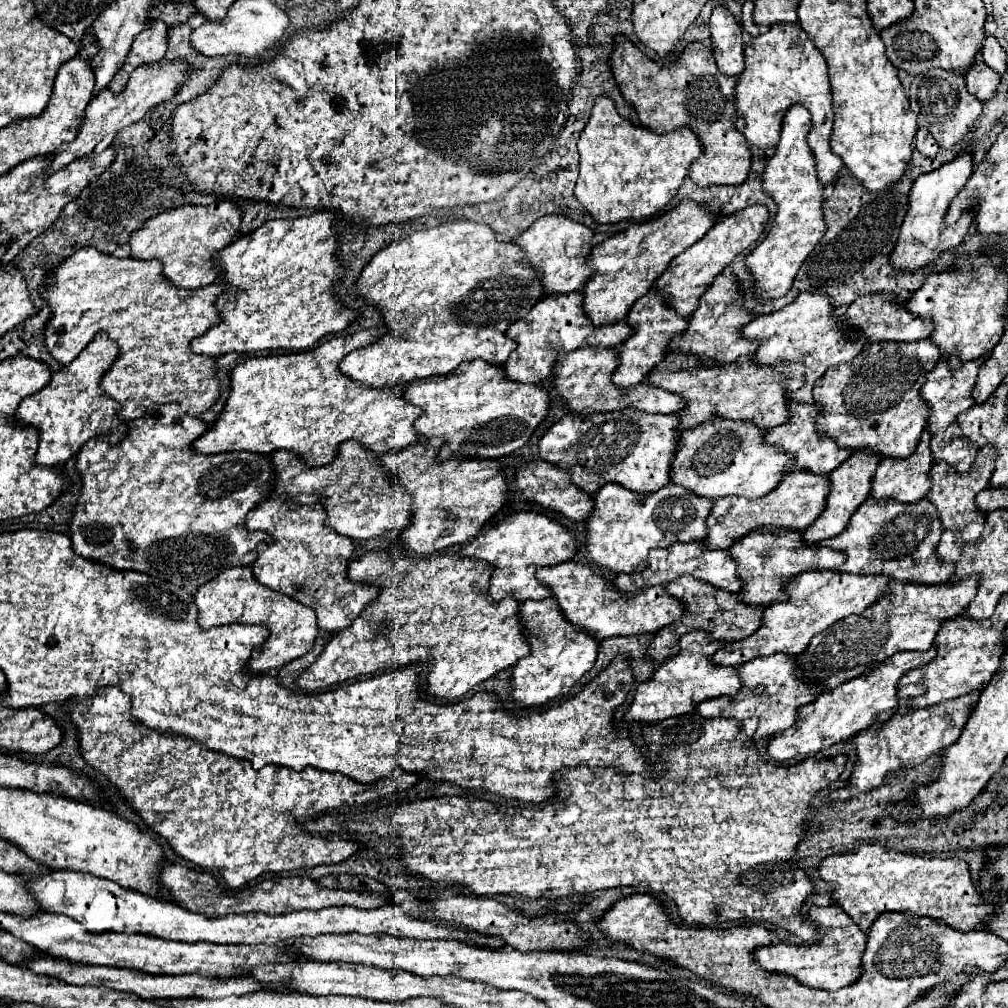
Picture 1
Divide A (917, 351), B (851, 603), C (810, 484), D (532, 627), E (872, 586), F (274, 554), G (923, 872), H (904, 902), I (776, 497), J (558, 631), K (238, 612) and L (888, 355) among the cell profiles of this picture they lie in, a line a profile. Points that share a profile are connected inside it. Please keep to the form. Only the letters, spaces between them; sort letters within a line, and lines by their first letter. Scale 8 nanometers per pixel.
A L
B E
C I
D J
F
G H
K

